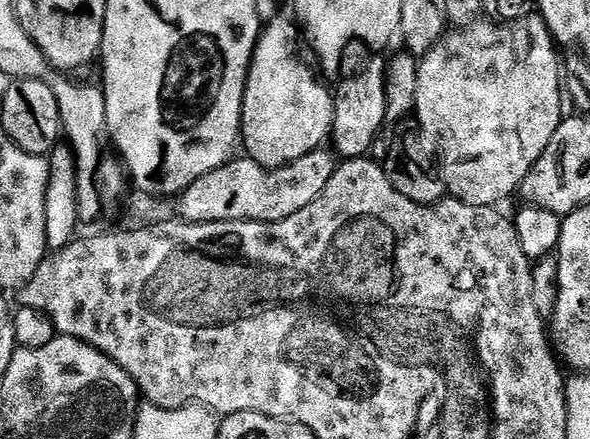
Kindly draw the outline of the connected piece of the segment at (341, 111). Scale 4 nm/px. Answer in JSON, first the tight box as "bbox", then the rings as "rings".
{"bbox":[331,60,387,159],"rings":[[[374,60],[366,70],[346,79],[334,92],[334,120],[331,145],[343,155],[343,159],[365,157],[375,142],[382,126],[387,123],[386,77],[383,61]]]}

